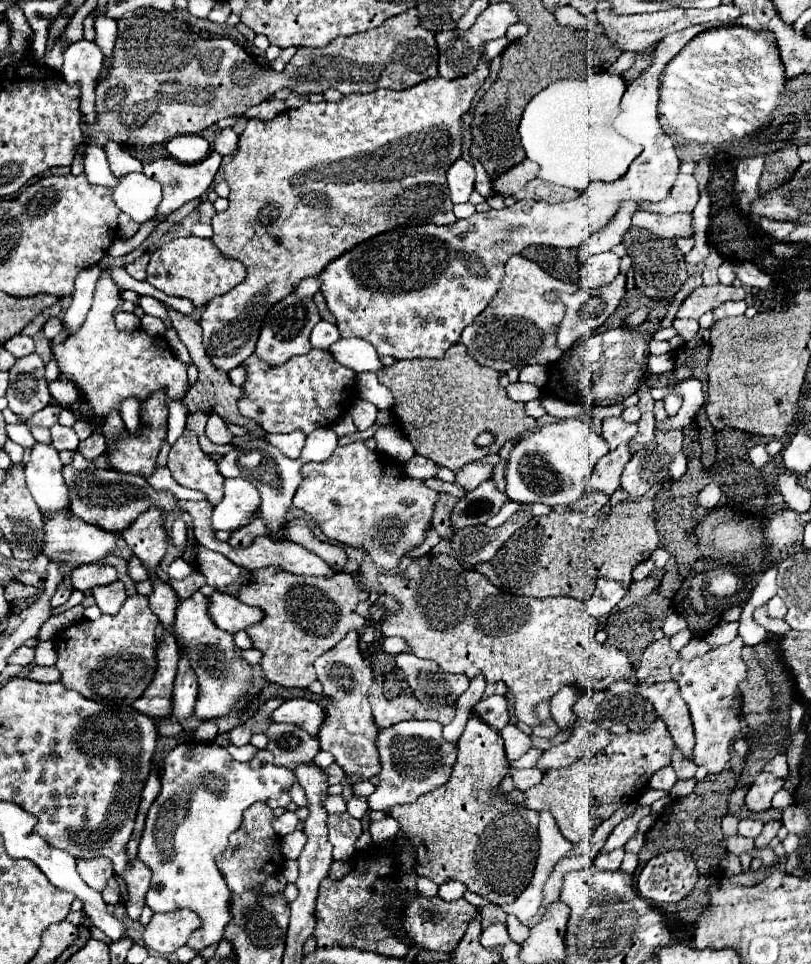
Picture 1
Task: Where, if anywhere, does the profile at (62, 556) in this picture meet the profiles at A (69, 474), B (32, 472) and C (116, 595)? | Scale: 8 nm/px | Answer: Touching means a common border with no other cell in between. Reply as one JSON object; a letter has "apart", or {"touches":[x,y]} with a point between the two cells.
{"A":{"touches":[91,523]},"B":{"touches":[56,512]},"C":"apart"}

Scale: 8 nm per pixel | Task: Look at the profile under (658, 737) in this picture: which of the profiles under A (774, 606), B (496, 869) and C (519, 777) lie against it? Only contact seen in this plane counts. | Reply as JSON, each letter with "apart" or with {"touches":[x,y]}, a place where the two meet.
{"A":"apart","B":{"touches":[531,809]},"C":{"touches":[536,784]}}

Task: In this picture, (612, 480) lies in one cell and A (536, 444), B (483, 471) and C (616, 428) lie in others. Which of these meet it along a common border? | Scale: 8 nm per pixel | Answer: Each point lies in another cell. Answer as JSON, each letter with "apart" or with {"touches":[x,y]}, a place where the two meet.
{"A":{"touches":[593,469]},"B":"apart","C":{"touches":[618,446]}}

